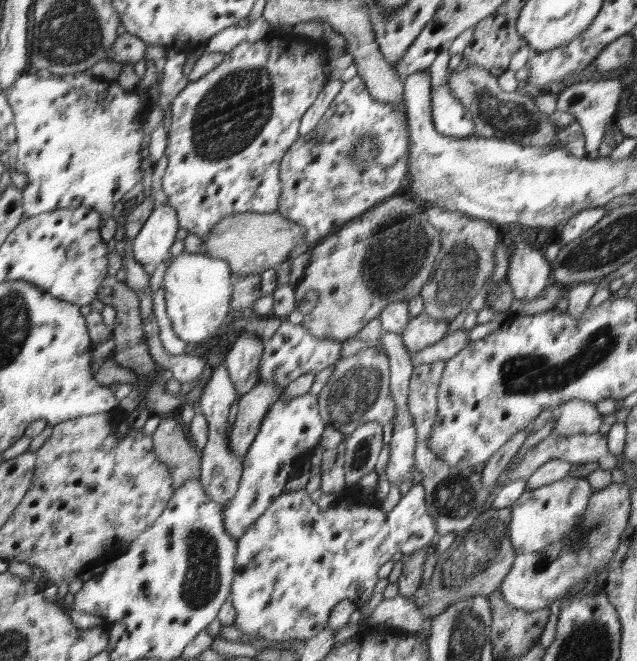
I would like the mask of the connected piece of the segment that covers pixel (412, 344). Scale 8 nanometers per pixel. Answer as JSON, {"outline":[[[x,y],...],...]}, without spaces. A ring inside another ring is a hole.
{"outline":[[[426,313],[412,316],[411,321],[400,334],[408,352],[418,352],[440,342],[448,332],[448,321],[435,321]]]}

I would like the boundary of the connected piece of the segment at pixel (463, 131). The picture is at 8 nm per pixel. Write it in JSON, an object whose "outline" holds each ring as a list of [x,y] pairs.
{"outline":[[[434,80],[431,84],[433,122],[442,135],[466,138],[475,134],[470,112],[448,90],[445,80]]]}

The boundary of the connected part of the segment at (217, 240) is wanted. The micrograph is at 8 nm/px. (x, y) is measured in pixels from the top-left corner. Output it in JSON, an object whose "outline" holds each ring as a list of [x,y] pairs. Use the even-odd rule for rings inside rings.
{"outline":[[[235,213],[222,219],[203,239],[200,250],[212,258],[226,259],[234,274],[262,274],[279,266],[305,239],[302,225],[286,219],[279,213]]]}

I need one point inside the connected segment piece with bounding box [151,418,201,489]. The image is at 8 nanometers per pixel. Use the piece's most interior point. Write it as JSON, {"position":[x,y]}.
{"position":[170,443]}

